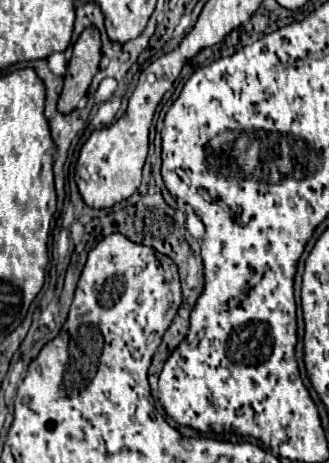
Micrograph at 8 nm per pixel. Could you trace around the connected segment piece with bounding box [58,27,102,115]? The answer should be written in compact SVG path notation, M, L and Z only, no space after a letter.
M86 27L78 41L72 47L72 59L64 75L64 87L58 99L58 111L70 113L76 109L78 101L86 95L92 77L98 71L100 63L100 33L96 27Z

